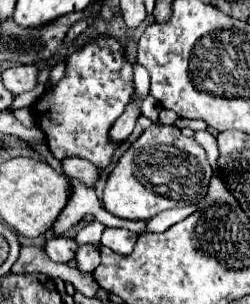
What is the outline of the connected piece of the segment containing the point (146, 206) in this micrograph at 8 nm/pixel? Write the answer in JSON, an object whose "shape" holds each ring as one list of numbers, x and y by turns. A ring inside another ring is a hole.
{"shape":[[150,125,124,151,108,175,102,203,120,219,148,221,166,209,198,205,206,197,210,179,212,167,206,153,192,137,184,137,172,125]]}

